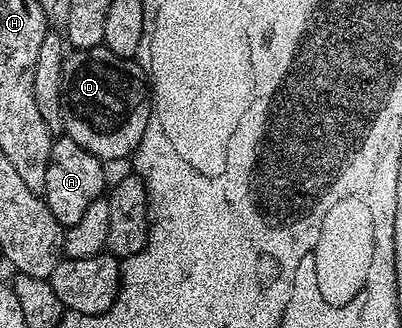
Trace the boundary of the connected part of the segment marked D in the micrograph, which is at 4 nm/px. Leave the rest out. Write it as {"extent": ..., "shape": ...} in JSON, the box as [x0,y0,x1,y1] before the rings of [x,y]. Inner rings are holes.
{"extent":[61,46,151,162],"shape":[[[102,46],[72,51],[63,61],[61,110],[63,132],[73,142],[77,142],[77,146],[89,150],[89,154],[104,162],[123,160],[126,156],[128,159],[141,142],[151,117],[151,97],[145,73],[135,60],[123,60]]]}

